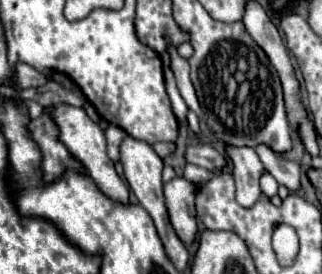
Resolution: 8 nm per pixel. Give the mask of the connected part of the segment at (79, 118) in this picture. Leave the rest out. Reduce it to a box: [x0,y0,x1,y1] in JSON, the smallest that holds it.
[54,103,130,205]

